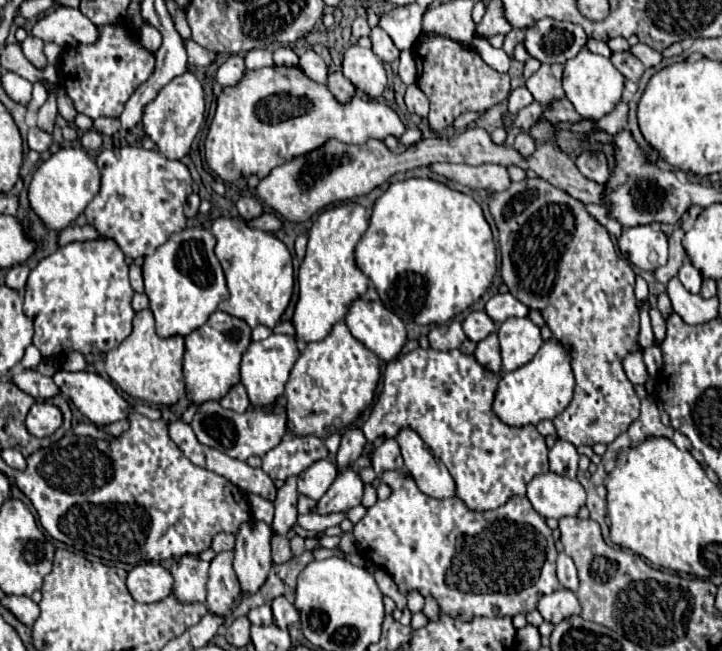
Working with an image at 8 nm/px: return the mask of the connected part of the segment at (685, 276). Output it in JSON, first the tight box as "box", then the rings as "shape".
{"box":[679,260,701,294],"shape":[[[687,260],[681,270],[679,270],[679,280],[681,284],[691,292],[691,294],[699,294],[701,288],[701,272],[697,272],[697,268],[693,268],[693,264]]]}

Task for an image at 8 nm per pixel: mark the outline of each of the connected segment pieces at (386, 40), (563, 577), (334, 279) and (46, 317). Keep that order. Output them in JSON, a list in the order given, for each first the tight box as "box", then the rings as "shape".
[{"box":[371,26,399,64],"shape":[[[375,26],[371,30],[371,40],[373,40],[373,52],[377,54],[377,58],[383,62],[383,64],[391,64],[393,60],[399,58],[399,50],[395,48],[393,40],[379,28]]]},{"box":[557,552,579,592],"shape":[[[559,552],[559,558],[557,558],[557,578],[559,578],[563,588],[567,588],[571,592],[577,592],[577,588],[579,588],[577,568],[565,552]]]},{"box":[293,202,369,342],"shape":[[[347,202],[323,210],[309,230],[307,254],[299,266],[299,300],[293,314],[295,338],[301,342],[323,340],[333,324],[345,320],[349,306],[367,292],[369,278],[357,270],[353,250],[369,224],[367,210],[359,204]]]},{"box":[23,238,135,358],"shape":[[[113,238],[71,242],[57,248],[31,270],[23,294],[23,312],[33,320],[35,328],[35,348],[39,348],[43,358],[57,358],[63,352],[99,354],[117,348],[131,334],[131,322],[135,316],[131,308],[133,294],[135,292],[129,284],[129,266],[125,264],[125,256]]]}]

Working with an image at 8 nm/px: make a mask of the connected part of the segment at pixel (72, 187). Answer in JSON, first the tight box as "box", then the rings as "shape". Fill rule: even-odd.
{"box":[29,148,101,230],"shape":[[[61,148],[49,160],[45,160],[33,174],[29,184],[29,204],[31,210],[43,220],[43,224],[51,230],[67,228],[93,200],[99,192],[101,174],[93,164],[93,158],[83,148]]]}

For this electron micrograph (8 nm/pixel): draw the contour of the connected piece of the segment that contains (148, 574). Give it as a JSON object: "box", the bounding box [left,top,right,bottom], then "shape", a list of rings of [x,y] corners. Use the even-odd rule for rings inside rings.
{"box":[127,564,173,602],"shape":[[[161,564],[135,566],[127,576],[127,588],[137,602],[159,602],[173,590],[173,576]]]}

